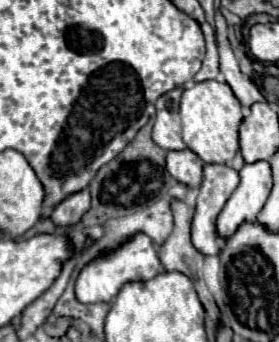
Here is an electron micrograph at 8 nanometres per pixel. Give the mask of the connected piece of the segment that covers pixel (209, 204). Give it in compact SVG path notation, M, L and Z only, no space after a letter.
M207 163L203 167L203 183L197 195L191 237L197 251L203 255L219 255L225 241L217 237L215 219L223 205L239 185L239 173L225 163Z

